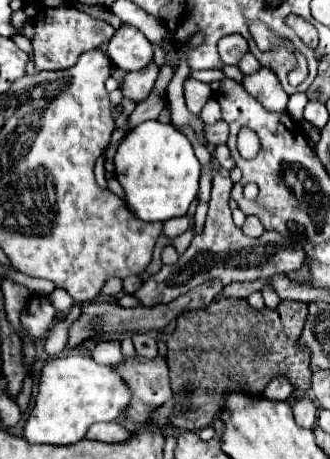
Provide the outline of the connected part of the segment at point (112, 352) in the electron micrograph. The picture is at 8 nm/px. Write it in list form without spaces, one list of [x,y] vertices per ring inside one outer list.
[[[101,340],[101,342],[97,342],[97,348],[91,350],[90,356],[97,364],[103,364],[103,366],[117,364],[117,362],[123,360],[121,342],[117,342],[117,340]]]

